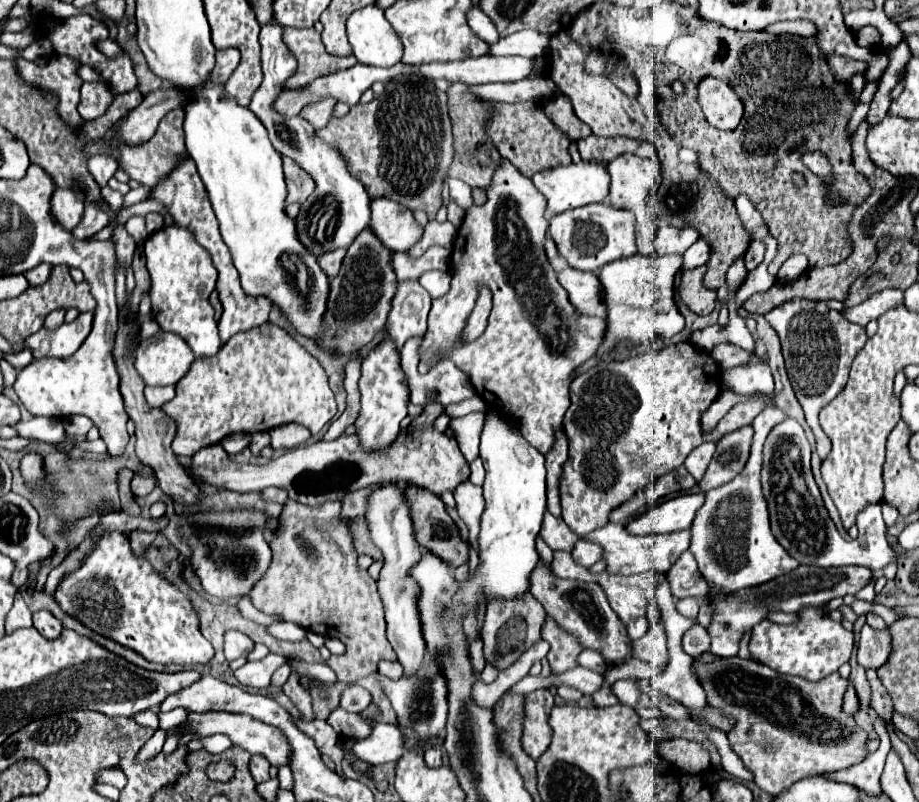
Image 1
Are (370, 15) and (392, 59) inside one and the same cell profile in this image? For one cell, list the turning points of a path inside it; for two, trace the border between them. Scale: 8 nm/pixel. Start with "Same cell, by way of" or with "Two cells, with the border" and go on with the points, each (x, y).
Same cell, by way of (385, 37)

